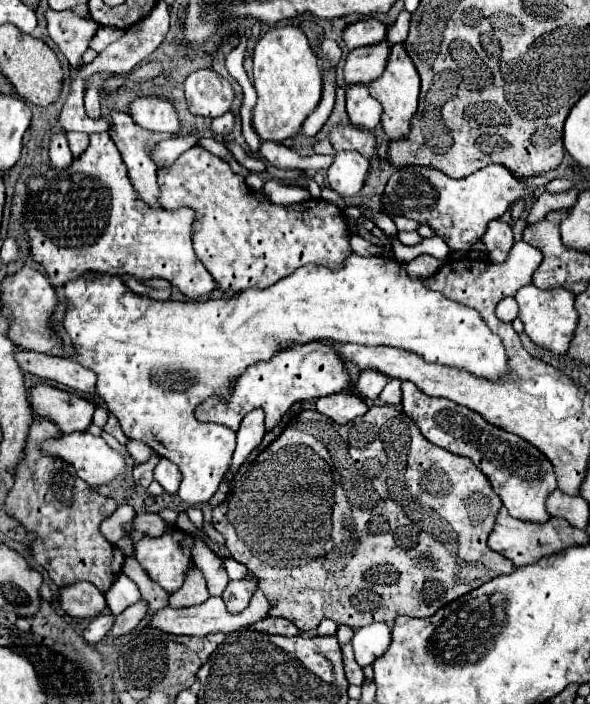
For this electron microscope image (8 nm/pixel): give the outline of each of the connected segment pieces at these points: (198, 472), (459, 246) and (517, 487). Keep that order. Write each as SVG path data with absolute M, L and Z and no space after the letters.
M351 253L345 259L345 265L339 271L329 271L325 267L319 265L305 265L299 267L293 275L285 277L283 281L275 283L269 289L249 289L245 293L239 293L235 297L227 299L211 299L207 303L179 303L179 301L153 301L153 299L143 299L139 295L135 295L133 291L129 291L119 277L109 277L109 275L97 275L93 277L77 277L73 281L67 281L63 285L63 295L67 297L67 301L71 301L71 309L67 309L67 317L63 317L63 327L71 339L71 343L75 345L75 359L81 365L87 365L91 371L95 371L97 375L97 395L107 403L109 411L119 419L123 433L129 439L137 439L147 443L157 455L173 461L179 469L181 469L181 485L179 485L179 497L183 501L187 501L189 505L201 505L201 503L209 503L209 499L213 497L213 493L217 491L219 483L223 481L223 473L227 471L227 465L231 463L233 451L235 451L235 431L219 425L219 423L201 423L193 417L195 405L199 405L199 401L205 401L207 397L211 397L211 393L227 393L227 385L231 385L231 377L237 377L247 365L259 363L259 361L267 361L277 349L287 347L291 343L307 343L307 341L337 341L337 343L361 343L361 345L389 345L389 347L399 347L405 351L413 351L419 353L425 361L429 363L441 363L441 365L449 365L455 369L465 369L467 373L475 375L475 377L483 377L489 381L499 381L505 375L511 375L511 367L505 345L501 341L501 337L497 337L487 323L479 317L479 313L475 313L475 309L455 303L447 297L443 297L439 291L431 291L423 285L421 277L409 277L405 263L393 259L393 257L363 257L357 253Z
M407 165L399 167L383 193L383 209L385 213L403 215L415 219L417 223L429 225L435 235L439 235L453 251L467 253L471 245L483 237L487 223L499 219L513 203L529 197L529 187L521 177L515 177L503 165L487 165L469 177L451 179L439 169L423 167L423 165Z
M403 381L403 411L417 423L421 433L435 445L453 451L457 455L469 457L487 475L495 493L501 497L509 515L521 521L547 523L551 515L547 513L545 501L555 491L555 471L551 461L525 439L507 433L501 427L487 423L479 413L457 405L449 399L429 397L419 391L413 383Z

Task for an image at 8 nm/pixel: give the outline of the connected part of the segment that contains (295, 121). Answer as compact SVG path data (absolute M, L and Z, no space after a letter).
M285 25L285 27L275 27L269 29L255 45L253 51L253 87L257 91L257 105L253 109L253 129L259 135L261 141L275 141L281 143L289 137L295 137L303 125L303 121L307 119L307 115L311 115L321 99L321 71L319 71L319 63L317 57L313 53L313 49L309 47L309 41L305 37L305 33L299 27L293 25Z

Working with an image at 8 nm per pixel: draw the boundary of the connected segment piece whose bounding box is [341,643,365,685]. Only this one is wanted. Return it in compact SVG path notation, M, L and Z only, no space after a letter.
M345 643L341 647L341 653L343 653L343 665L345 665L345 675L347 675L347 681L349 683L355 683L355 685L363 685L363 671L361 667L357 665L357 661L353 659L353 649L351 649L351 643Z

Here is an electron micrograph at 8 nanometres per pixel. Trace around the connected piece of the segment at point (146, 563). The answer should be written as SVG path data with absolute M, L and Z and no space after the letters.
M181 529L165 533L159 539L141 539L135 545L135 553L151 581L161 585L167 593L175 593L179 589L185 571L193 565L191 537Z

